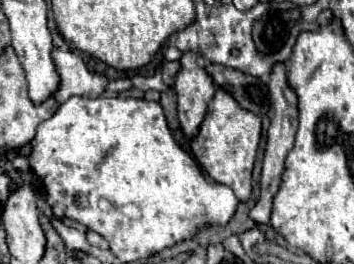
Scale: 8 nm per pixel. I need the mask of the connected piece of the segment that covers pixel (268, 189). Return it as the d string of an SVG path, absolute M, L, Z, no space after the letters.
M278 63L272 71L272 79L270 79L270 101L272 101L272 125L268 129L268 143L266 143L266 151L264 151L264 163L262 163L262 177L260 177L260 199L258 203L250 209L250 219L256 225L270 225L270 213L272 213L272 199L278 193L278 187L282 183L282 173L284 173L284 159L288 155L288 151L294 147L294 135L298 129L298 97L296 93L290 89L288 81L286 81L286 67L284 63Z

